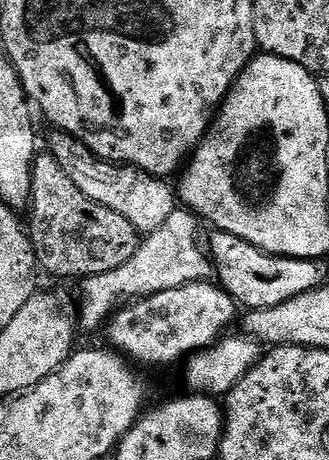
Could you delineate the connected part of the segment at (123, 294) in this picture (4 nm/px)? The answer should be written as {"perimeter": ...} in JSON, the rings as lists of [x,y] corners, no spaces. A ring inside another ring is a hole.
{"perimeter":[[[178,206],[171,214],[171,218],[167,218],[167,222],[163,222],[163,226],[159,226],[159,230],[148,233],[142,239],[135,254],[131,258],[127,258],[127,262],[123,262],[123,266],[118,266],[115,270],[107,270],[107,274],[84,277],[82,284],[85,285],[81,288],[81,300],[79,296],[80,327],[84,331],[86,328],[89,332],[95,331],[96,328],[104,329],[114,312],[134,300],[139,300],[143,296],[154,296],[163,290],[175,290],[179,286],[208,281],[214,275],[213,262],[203,243],[203,236],[201,240],[201,227],[203,227],[202,221],[194,212],[190,212],[184,206]]]}

